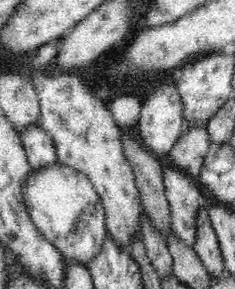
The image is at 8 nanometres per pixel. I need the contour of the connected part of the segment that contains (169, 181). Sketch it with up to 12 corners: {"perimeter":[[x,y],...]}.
{"perimeter":[[166,159],[163,180],[171,226],[183,242],[197,242],[201,192]]}

